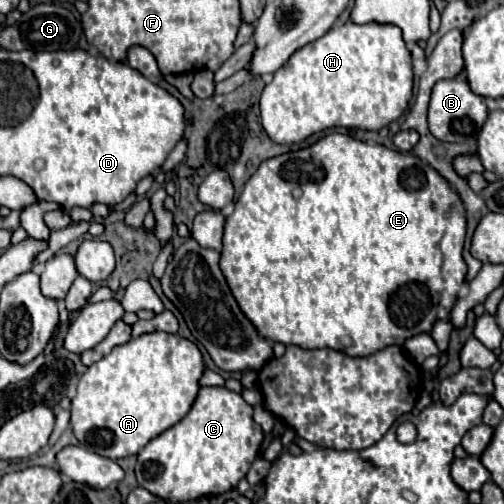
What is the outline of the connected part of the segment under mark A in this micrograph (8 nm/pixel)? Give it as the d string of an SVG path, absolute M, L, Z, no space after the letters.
M151 332L115 346L105 358L91 364L79 378L77 394L71 400L71 426L79 444L99 456L119 460L137 454L149 440L177 424L191 408L197 392L199 378L203 374L203 358L199 348L181 338L179 334Z

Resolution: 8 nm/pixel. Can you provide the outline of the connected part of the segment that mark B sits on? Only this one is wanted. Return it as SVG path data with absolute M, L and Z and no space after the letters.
M439 80L433 86L431 92L431 102L429 102L429 112L427 112L427 122L429 122L429 132L441 140L441 142L473 142L477 134L481 132L481 126L487 118L487 106L485 98L477 96L471 92L467 82L459 80Z

